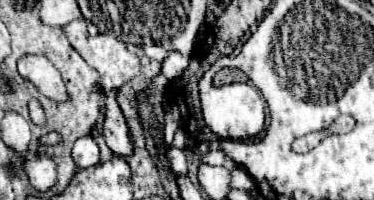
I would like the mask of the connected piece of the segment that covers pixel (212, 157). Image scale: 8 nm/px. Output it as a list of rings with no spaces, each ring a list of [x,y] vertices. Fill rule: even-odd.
[[[209,150],[207,154],[201,154],[201,162],[211,164],[211,166],[225,166],[225,168],[233,168],[235,166],[231,160],[227,160],[223,156],[223,152],[213,152],[213,150]]]

